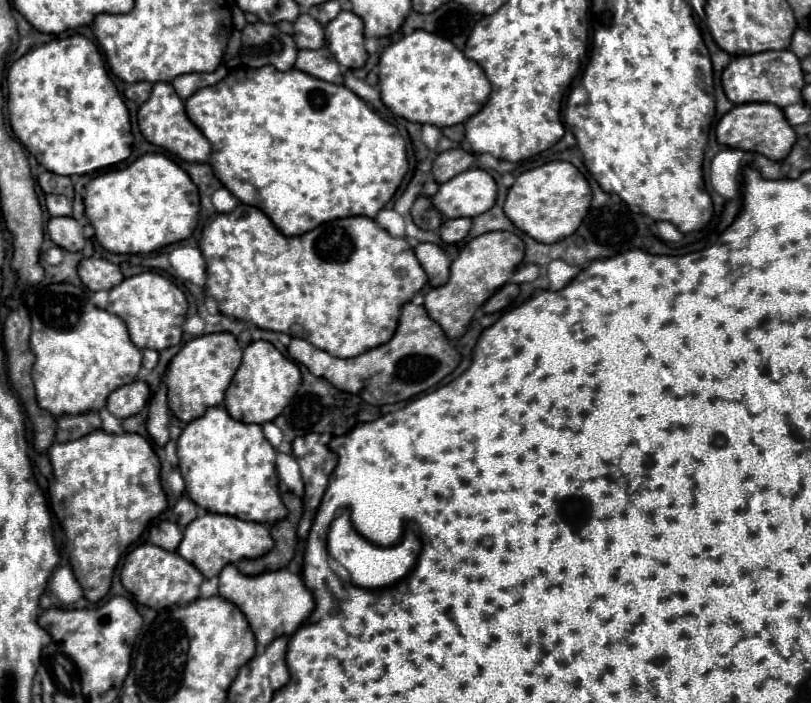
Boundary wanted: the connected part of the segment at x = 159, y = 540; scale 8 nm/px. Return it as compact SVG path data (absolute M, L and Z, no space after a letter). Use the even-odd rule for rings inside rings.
M167 520L151 526L151 530L149 530L149 542L163 548L163 550L169 550L169 552L177 550L181 538L183 538L181 528L173 522L167 522Z

